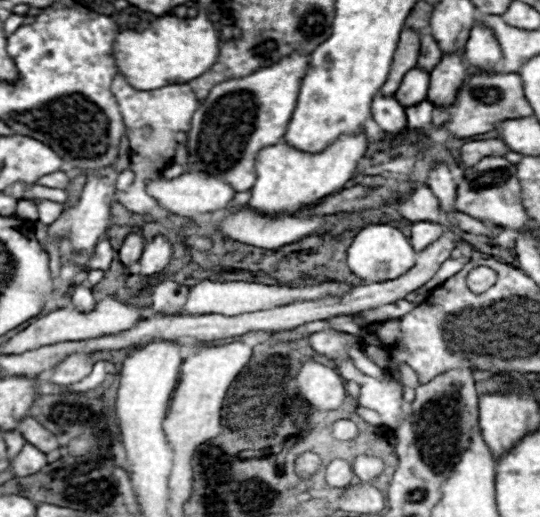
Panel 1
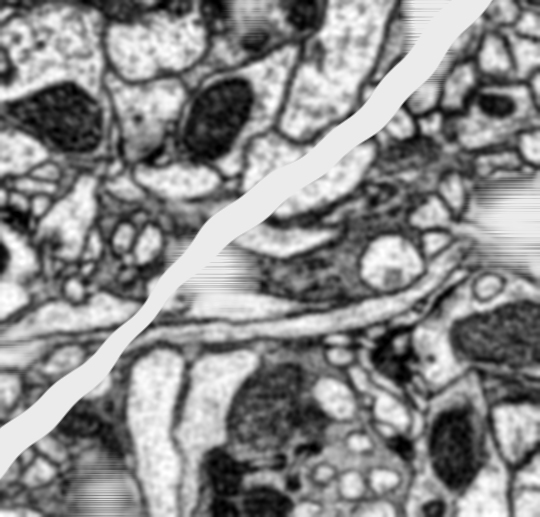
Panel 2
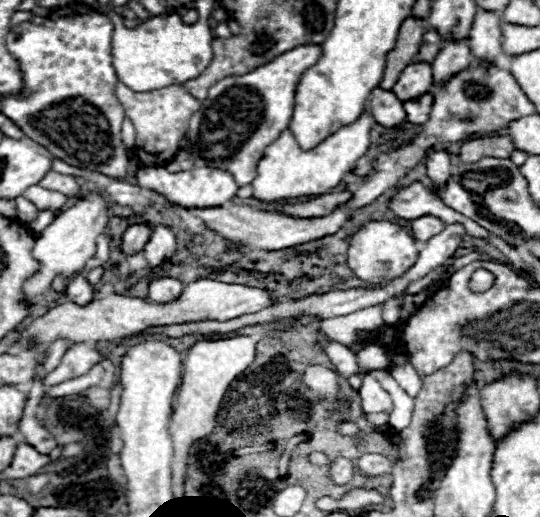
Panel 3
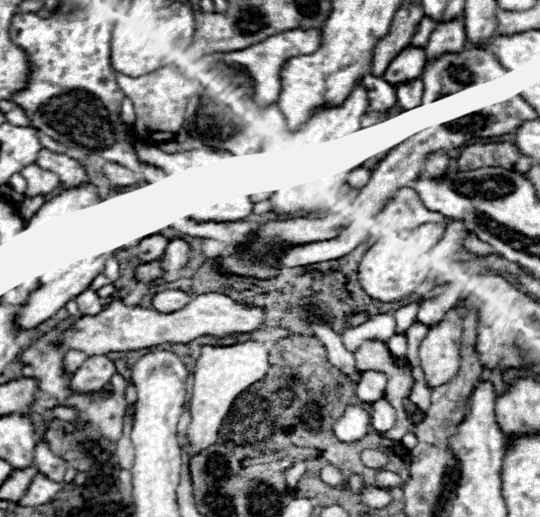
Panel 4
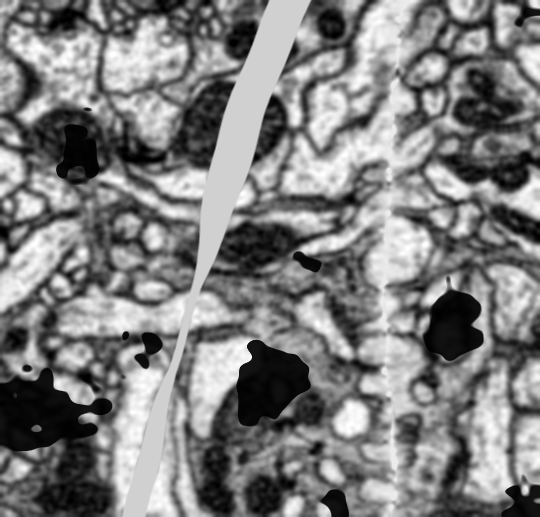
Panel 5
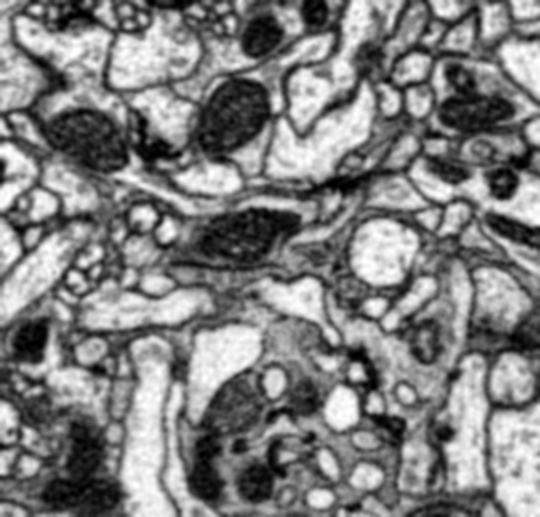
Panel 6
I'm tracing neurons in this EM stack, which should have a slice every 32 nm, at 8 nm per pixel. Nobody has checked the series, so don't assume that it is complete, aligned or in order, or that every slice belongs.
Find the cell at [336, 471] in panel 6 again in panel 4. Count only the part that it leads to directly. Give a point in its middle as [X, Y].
[332, 476]

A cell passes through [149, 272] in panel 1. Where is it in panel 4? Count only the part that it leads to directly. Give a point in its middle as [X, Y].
[175, 257]

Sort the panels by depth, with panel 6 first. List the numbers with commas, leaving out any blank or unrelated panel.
6, 5, 4, 3, 2, 1

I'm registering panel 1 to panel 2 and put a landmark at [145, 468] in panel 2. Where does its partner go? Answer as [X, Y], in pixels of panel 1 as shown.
[135, 458]

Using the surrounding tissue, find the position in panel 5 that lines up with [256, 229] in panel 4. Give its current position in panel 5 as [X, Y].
[257, 221]

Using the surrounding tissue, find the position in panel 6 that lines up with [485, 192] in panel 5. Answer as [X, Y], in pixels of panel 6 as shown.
[475, 196]

